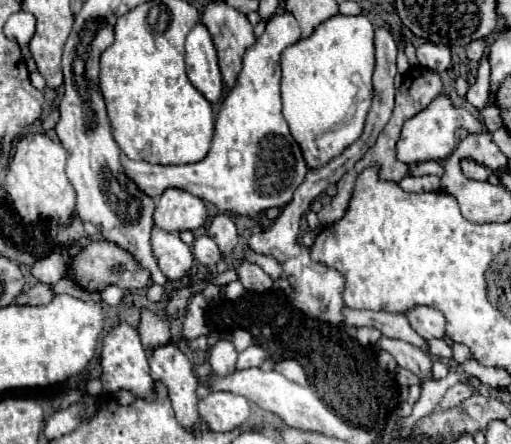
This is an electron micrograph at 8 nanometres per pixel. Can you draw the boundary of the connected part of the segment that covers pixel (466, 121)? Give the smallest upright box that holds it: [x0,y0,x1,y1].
[396,95,482,165]

